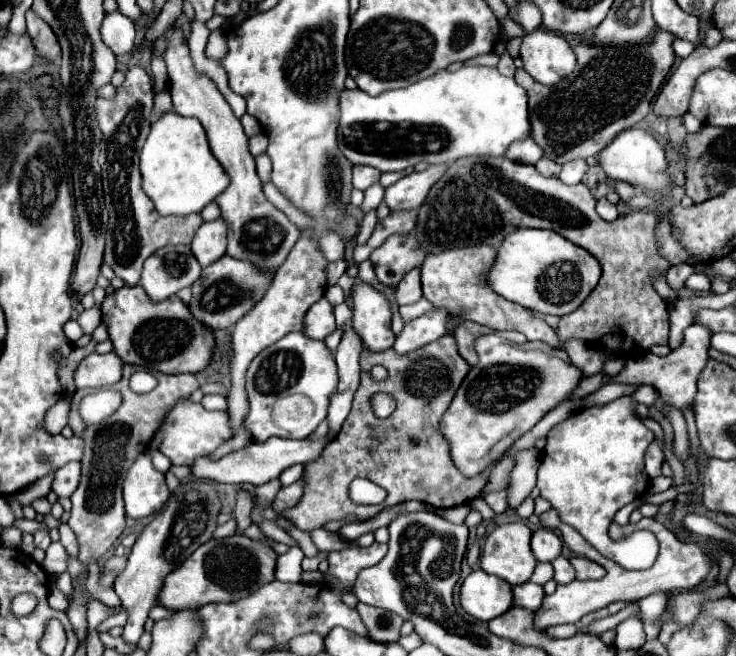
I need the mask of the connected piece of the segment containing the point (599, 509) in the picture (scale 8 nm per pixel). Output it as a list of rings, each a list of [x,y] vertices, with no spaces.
[[[619,397],[601,407],[577,411],[555,425],[547,434],[537,473],[541,497],[559,511],[561,521],[575,527],[601,555],[626,569],[651,567],[659,551],[655,535],[647,530],[635,531],[617,541],[607,535],[615,513],[641,497],[650,486],[651,479],[643,467],[643,455],[653,439],[653,431],[635,417],[631,397]]]

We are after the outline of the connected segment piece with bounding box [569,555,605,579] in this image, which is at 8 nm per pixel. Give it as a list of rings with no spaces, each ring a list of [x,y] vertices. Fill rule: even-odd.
[[[577,555],[569,561],[577,571],[577,579],[601,579],[605,575],[605,569],[595,561],[577,561]]]

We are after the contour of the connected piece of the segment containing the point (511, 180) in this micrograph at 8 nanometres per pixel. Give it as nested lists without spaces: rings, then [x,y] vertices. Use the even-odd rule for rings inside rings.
[[[465,157],[449,165],[447,173],[433,185],[425,203],[419,207],[419,219],[415,227],[415,237],[421,243],[425,253],[439,253],[451,247],[467,245],[491,245],[499,247],[503,237],[515,227],[535,227],[535,229],[553,229],[567,241],[587,249],[601,263],[601,279],[585,303],[569,315],[563,315],[559,321],[557,335],[561,341],[577,337],[583,341],[599,341],[613,351],[647,351],[653,345],[667,345],[669,339],[669,313],[667,303],[651,287],[651,271],[665,273],[671,265],[657,255],[653,229],[657,217],[647,211],[633,211],[619,221],[603,221],[595,211],[595,197],[583,185],[565,185],[559,179],[543,177],[533,165],[513,163],[507,157]]]

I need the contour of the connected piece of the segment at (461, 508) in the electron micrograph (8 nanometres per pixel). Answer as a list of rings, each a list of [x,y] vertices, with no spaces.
[[[457,505],[457,507],[451,507],[451,509],[443,509],[443,517],[447,519],[447,521],[451,521],[451,523],[455,523],[455,525],[459,525],[459,523],[463,523],[465,521],[465,517],[467,517],[467,513],[469,513],[471,509],[469,509],[469,505]]]

